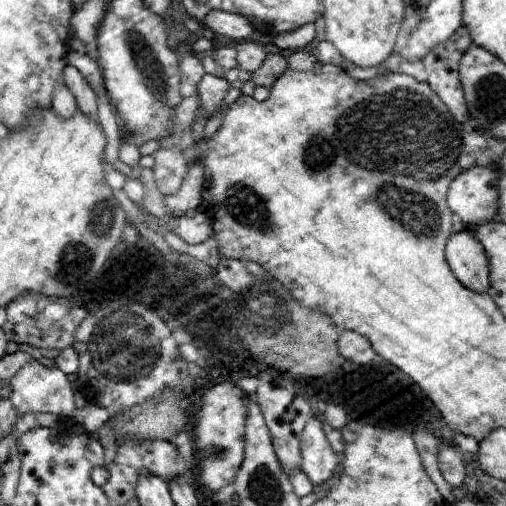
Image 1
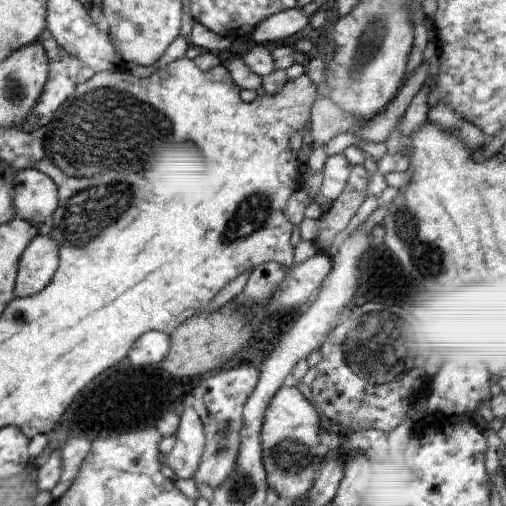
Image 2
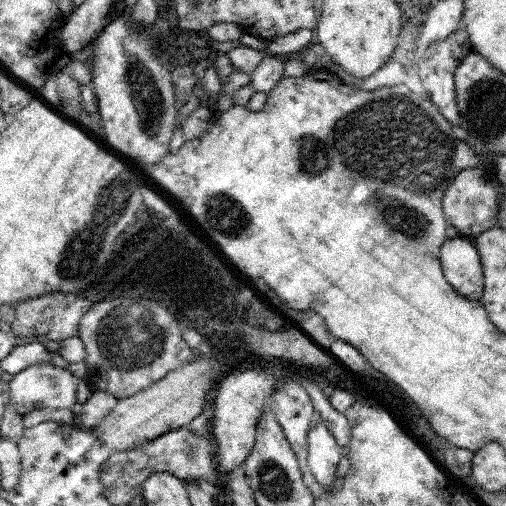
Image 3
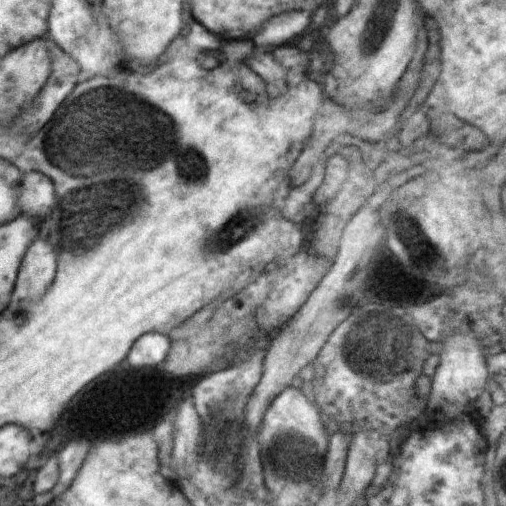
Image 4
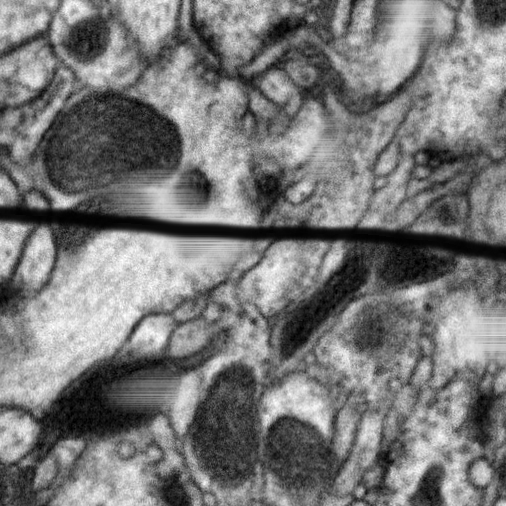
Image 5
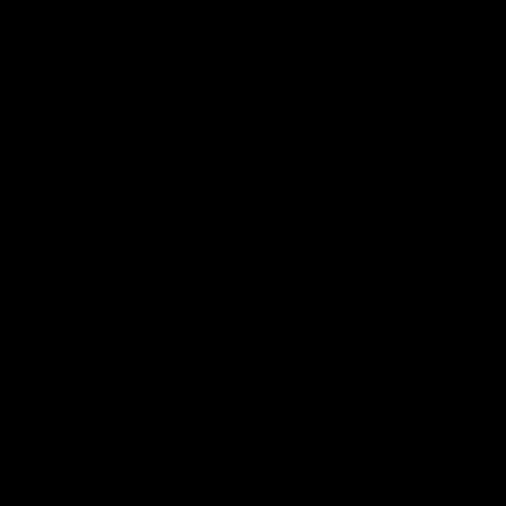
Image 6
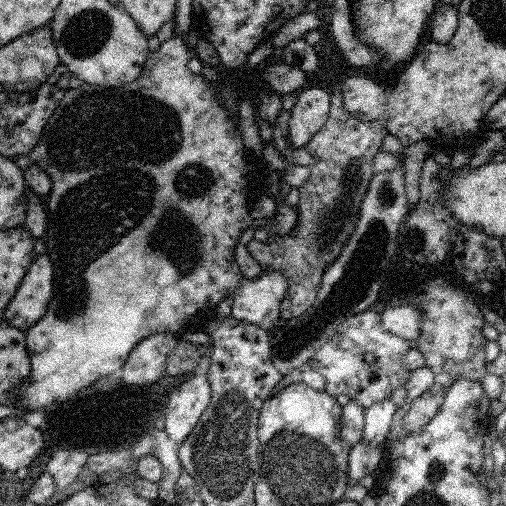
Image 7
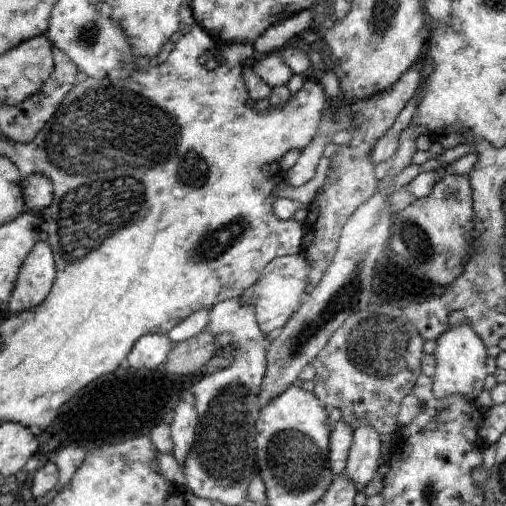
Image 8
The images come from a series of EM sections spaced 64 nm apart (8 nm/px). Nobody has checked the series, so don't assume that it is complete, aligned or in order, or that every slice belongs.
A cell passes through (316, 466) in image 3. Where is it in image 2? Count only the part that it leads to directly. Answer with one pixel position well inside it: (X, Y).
(185, 459)

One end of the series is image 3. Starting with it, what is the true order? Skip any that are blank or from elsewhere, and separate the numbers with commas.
3, 1, 2, 4, 8, 5, 7

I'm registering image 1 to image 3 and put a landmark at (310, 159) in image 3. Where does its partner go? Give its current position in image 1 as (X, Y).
(317, 151)

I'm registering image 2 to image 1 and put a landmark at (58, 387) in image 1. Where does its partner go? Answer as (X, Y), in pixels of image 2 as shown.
(447, 387)

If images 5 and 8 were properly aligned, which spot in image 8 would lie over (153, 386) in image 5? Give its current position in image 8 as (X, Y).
(152, 401)

